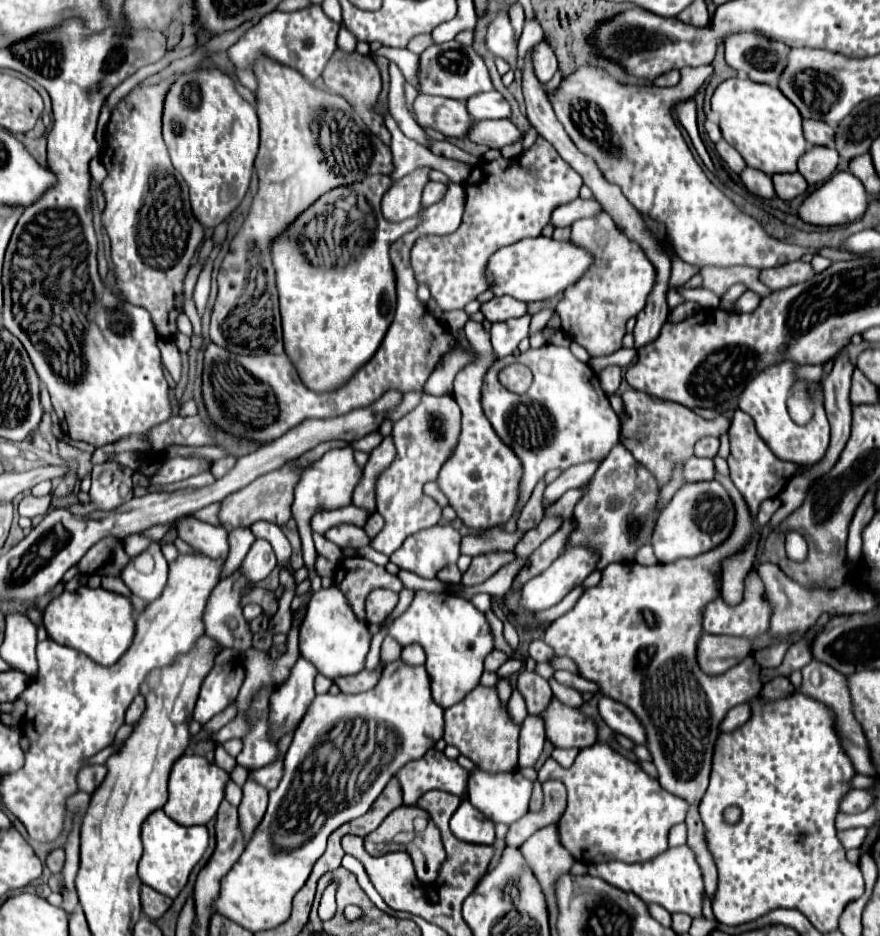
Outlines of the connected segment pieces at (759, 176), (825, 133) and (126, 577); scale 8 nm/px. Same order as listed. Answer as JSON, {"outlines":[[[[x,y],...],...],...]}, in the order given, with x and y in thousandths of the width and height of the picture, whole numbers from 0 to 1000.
{"outlines":[[[[847,178],[847,181],[840,185],[840,189],[842,189],[844,198],[847,198],[853,206],[858,206],[858,208],[863,208],[863,210],[867,210],[867,213],[881,210],[881,202],[878,202],[876,189],[869,187],[869,185],[865,185],[863,181]]],[[[913,127],[913,142],[919,155],[938,155],[947,157],[947,144],[949,140],[938,129],[919,129]]],[[[172,580],[169,589],[172,589],[172,593],[176,597],[176,610],[174,612],[163,614],[163,612],[153,610],[151,601],[142,604],[142,608],[138,610],[138,619],[149,629],[149,634],[160,638],[167,644],[178,640],[183,636],[188,623],[190,623],[190,599],[188,599],[188,595],[183,591],[183,584],[178,580]]]]}

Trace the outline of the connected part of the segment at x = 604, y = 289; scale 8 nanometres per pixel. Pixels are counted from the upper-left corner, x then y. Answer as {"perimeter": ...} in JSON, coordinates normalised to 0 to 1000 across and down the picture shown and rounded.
{"perimeter":[[[690,228],[653,236],[649,240],[649,257],[669,266],[678,279],[674,279],[674,287],[669,287],[656,304],[647,304],[633,324],[633,334],[640,343],[638,351],[644,360],[665,371],[672,381],[694,379],[706,373],[713,341],[722,339],[733,328],[735,315],[744,302],[744,285],[738,281],[731,266],[699,243]]]}

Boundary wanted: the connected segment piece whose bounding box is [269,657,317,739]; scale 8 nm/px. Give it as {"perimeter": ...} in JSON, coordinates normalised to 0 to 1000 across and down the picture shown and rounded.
{"perimeter":[[[344,702],[338,704],[328,725],[310,740],[310,749],[306,749],[306,766],[310,766],[310,779],[315,779],[315,787],[319,790],[322,785],[335,781],[335,777],[340,775],[342,766],[349,762],[356,745],[358,745],[358,738],[356,738],[356,728],[358,728],[358,721],[360,721],[360,715]]]}

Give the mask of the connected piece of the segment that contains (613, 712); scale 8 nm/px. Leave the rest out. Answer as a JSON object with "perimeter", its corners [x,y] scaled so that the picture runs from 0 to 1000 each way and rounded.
{"perimeter":[[[685,745],[681,749],[681,762],[697,781],[719,790],[724,796],[733,796],[733,779],[728,779],[728,770],[724,770],[724,764],[715,755],[694,745]]]}

